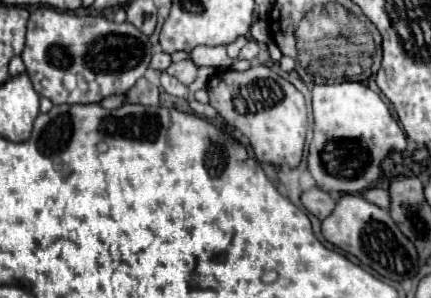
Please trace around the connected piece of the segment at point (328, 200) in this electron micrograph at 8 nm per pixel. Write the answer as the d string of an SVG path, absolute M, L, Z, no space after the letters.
M317 187L305 191L305 193L301 195L301 203L303 203L303 207L305 207L309 213L313 213L319 221L325 221L325 219L333 213L333 209L335 209L335 199L333 199L329 193L325 193L325 191L317 189Z

